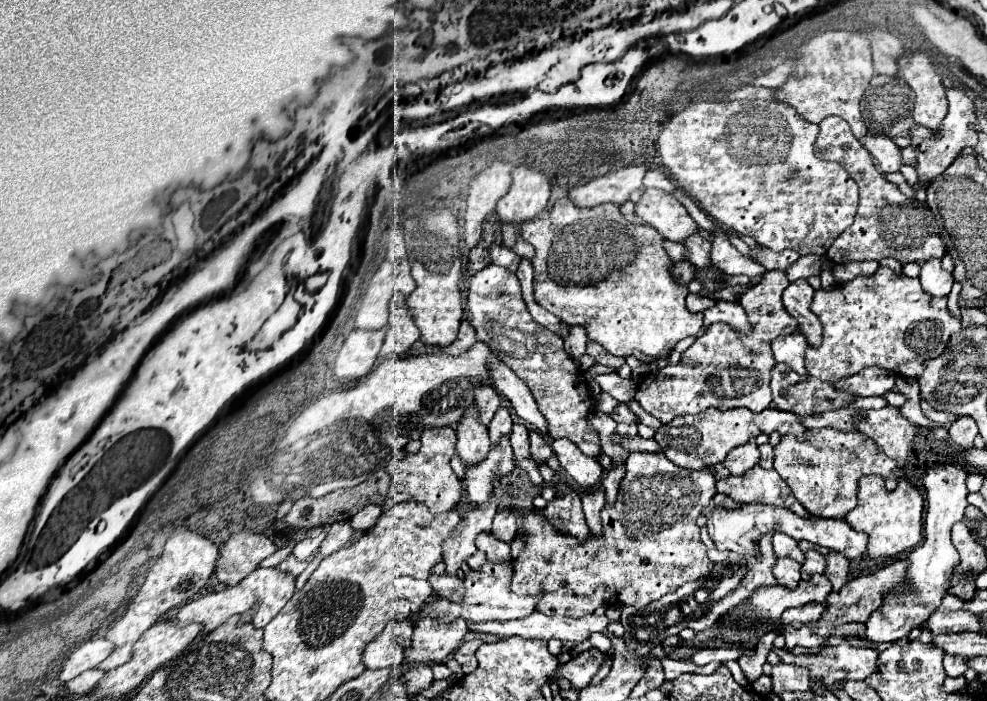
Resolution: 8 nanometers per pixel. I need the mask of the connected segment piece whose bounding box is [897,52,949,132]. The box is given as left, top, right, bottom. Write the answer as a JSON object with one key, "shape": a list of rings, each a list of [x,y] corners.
{"shape":[[[913,52],[899,60],[899,78],[903,78],[915,92],[915,122],[931,130],[939,130],[947,116],[947,88],[937,74],[933,62],[923,52]]]}

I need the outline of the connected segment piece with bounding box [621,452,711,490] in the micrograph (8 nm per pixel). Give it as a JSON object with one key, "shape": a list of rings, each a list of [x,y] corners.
{"shape":[[[631,452],[625,466],[627,474],[621,482],[621,490],[627,490],[635,478],[647,478],[647,474],[679,474],[679,478],[685,478],[685,474],[689,474],[689,482],[693,482],[691,474],[711,474],[709,466],[703,466],[703,470],[675,466],[663,452]]]}

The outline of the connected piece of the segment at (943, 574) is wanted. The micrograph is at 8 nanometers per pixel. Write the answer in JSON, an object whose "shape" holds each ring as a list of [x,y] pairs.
{"shape":[[[933,466],[925,472],[923,486],[927,494],[927,514],[925,514],[925,540],[921,546],[909,552],[907,556],[907,574],[905,588],[907,592],[891,590],[883,596],[883,606],[875,610],[865,622],[867,634],[865,638],[871,642],[895,642],[899,638],[909,636],[911,628],[923,624],[931,612],[935,612],[941,604],[941,598],[949,592],[953,574],[961,564],[959,552],[951,542],[951,528],[955,522],[963,520],[963,512],[967,506],[967,486],[965,486],[967,470],[963,466]]]}

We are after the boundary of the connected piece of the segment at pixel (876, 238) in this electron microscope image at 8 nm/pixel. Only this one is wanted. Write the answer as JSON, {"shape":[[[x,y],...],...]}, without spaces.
{"shape":[[[829,116],[819,124],[821,132],[815,142],[815,150],[819,158],[837,160],[845,166],[851,178],[859,186],[859,210],[851,228],[841,232],[831,248],[827,250],[827,258],[837,264],[880,261],[882,258],[895,258],[901,264],[925,262],[929,258],[943,258],[945,244],[939,236],[935,218],[927,206],[919,206],[915,200],[903,196],[895,184],[883,178],[877,170],[873,156],[869,150],[853,136],[849,124],[841,116]]]}

